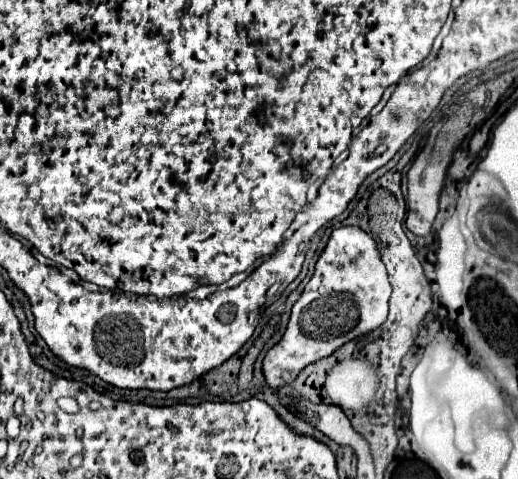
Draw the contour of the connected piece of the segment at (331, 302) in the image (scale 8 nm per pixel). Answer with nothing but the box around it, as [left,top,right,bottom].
[262,227,390,391]

